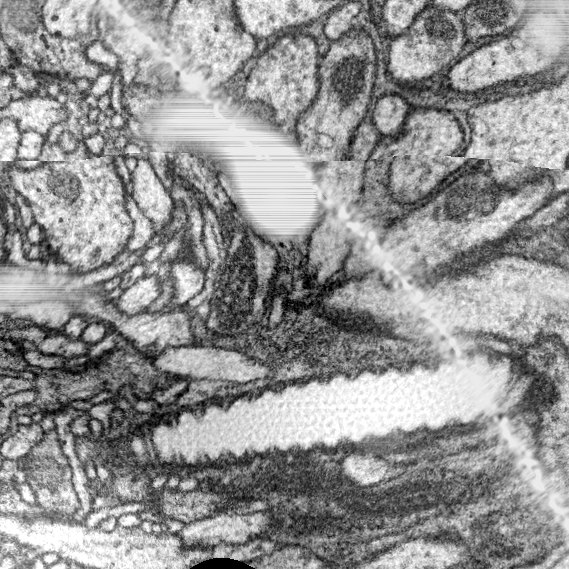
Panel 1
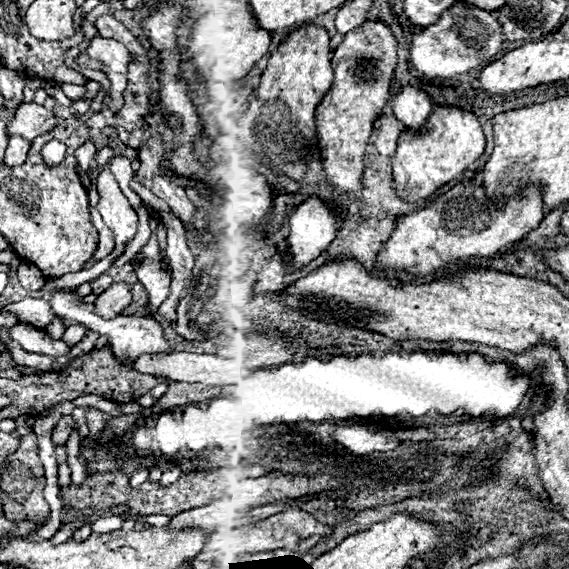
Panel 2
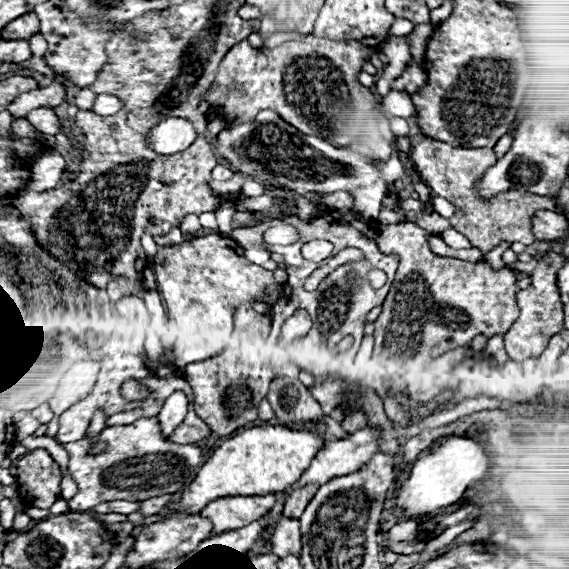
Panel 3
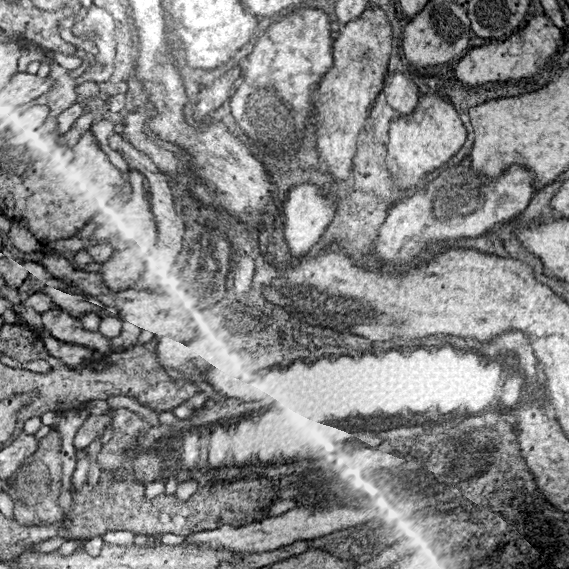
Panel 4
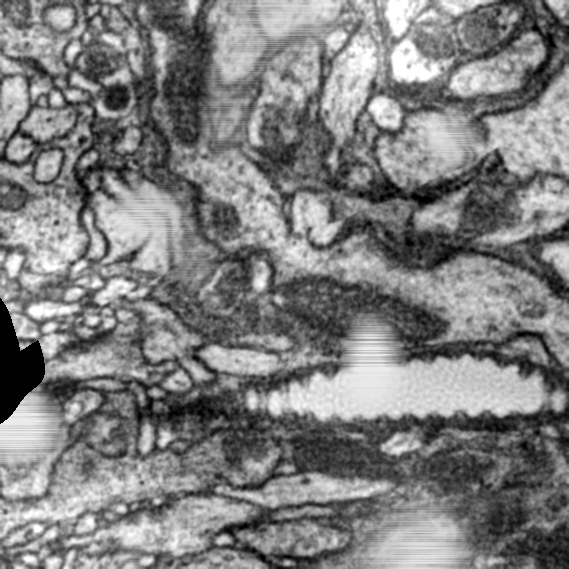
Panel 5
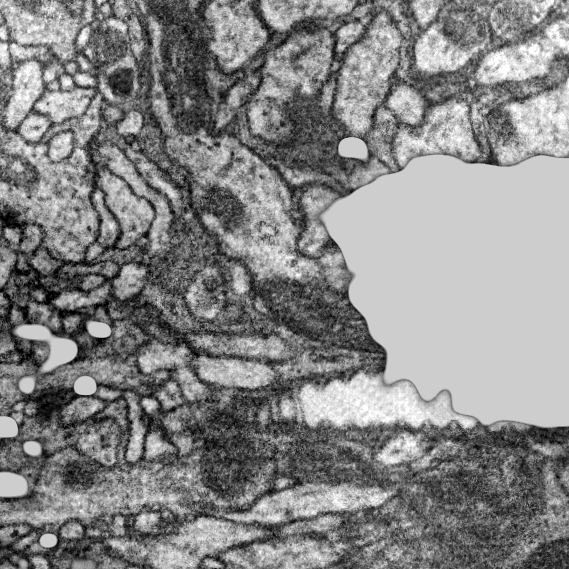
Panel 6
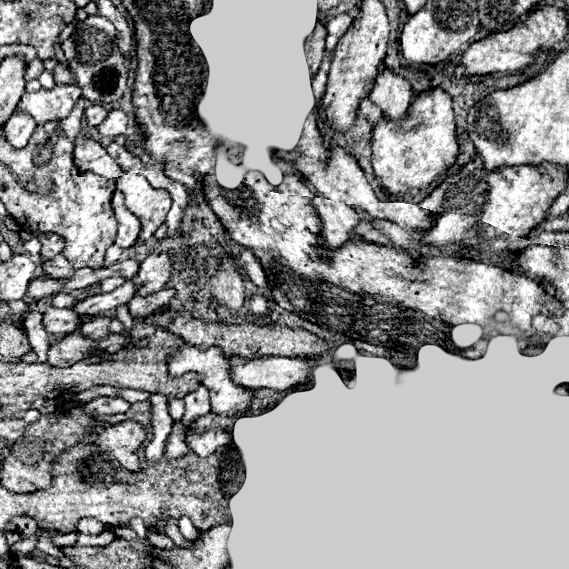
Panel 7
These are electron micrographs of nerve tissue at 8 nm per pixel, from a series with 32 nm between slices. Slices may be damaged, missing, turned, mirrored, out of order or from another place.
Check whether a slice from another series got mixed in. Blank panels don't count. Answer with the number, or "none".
3

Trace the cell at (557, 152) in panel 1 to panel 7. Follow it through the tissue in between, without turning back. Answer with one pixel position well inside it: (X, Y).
(553, 118)

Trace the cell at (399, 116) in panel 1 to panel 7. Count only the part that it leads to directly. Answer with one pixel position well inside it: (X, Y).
(394, 95)

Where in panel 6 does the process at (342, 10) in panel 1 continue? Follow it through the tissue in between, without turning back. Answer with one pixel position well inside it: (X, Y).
(345, 36)

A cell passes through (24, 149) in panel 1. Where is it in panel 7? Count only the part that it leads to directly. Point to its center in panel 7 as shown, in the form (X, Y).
(20, 128)

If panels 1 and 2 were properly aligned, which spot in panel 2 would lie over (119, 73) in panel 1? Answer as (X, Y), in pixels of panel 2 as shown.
(109, 79)

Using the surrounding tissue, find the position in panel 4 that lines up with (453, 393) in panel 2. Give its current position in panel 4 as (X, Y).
(426, 388)

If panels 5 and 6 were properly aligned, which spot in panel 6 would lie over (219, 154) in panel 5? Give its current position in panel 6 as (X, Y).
(217, 141)

